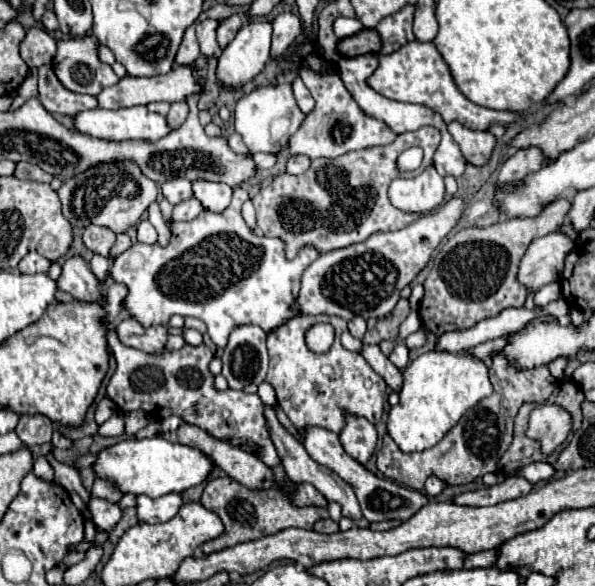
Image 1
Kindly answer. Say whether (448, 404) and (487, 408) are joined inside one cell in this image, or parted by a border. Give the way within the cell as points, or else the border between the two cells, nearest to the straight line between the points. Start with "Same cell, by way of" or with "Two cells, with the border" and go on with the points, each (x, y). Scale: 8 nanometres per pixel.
Two cells, with the border (456, 425), (468, 409), (477, 405), (478, 401), (481, 401), (484, 397), (489, 397), (493, 390)

